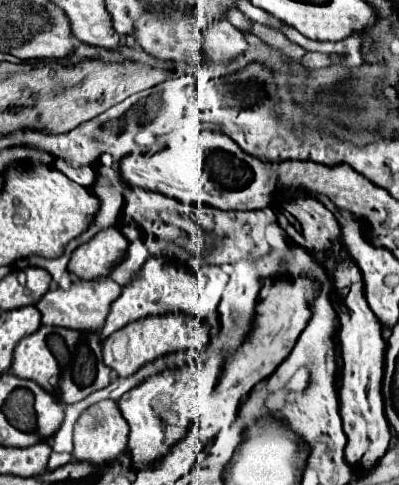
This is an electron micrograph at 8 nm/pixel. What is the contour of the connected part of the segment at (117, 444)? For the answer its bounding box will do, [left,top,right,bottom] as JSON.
[72,400,130,466]

